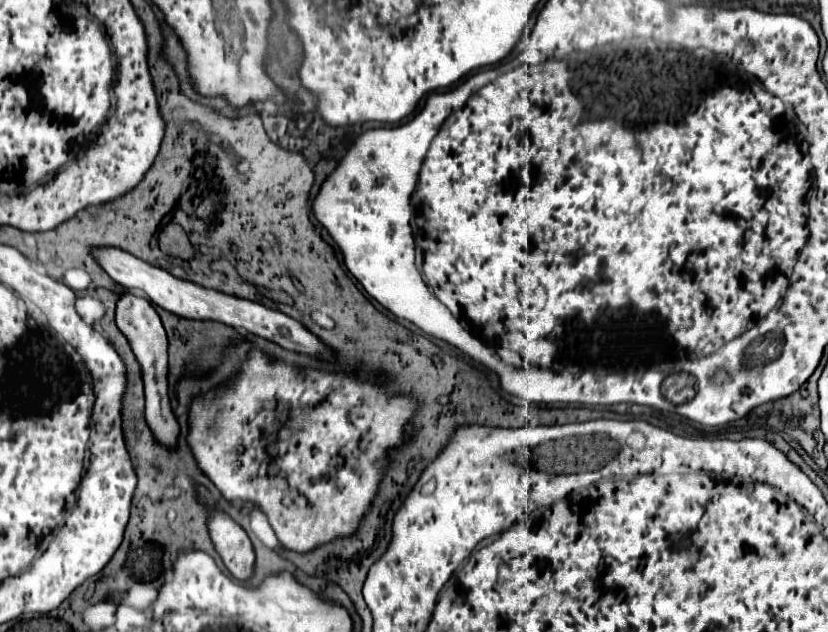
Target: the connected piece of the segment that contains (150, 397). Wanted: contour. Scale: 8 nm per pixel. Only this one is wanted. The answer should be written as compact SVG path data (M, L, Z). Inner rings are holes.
M125 291L117 303L117 327L129 339L131 349L143 371L147 423L151 423L151 429L155 431L155 435L159 435L161 443L175 443L175 439L179 437L179 423L171 411L169 397L167 397L167 335L165 335L163 323L149 299L137 297L135 293Z

